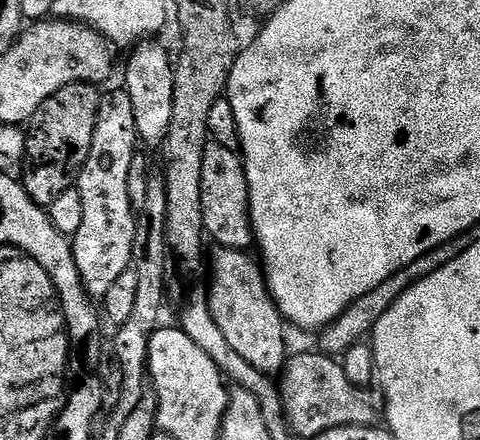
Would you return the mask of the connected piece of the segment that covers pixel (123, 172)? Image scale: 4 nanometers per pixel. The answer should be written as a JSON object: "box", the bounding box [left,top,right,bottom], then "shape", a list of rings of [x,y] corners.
{"box":[70,88,137,300],"shape":[[[117,88],[100,99],[90,156],[75,184],[82,196],[82,224],[70,238],[72,255],[84,290],[93,300],[103,300],[118,276],[132,265],[137,211],[130,204],[128,181],[130,164],[137,153],[134,104],[130,104],[127,90]]]}

